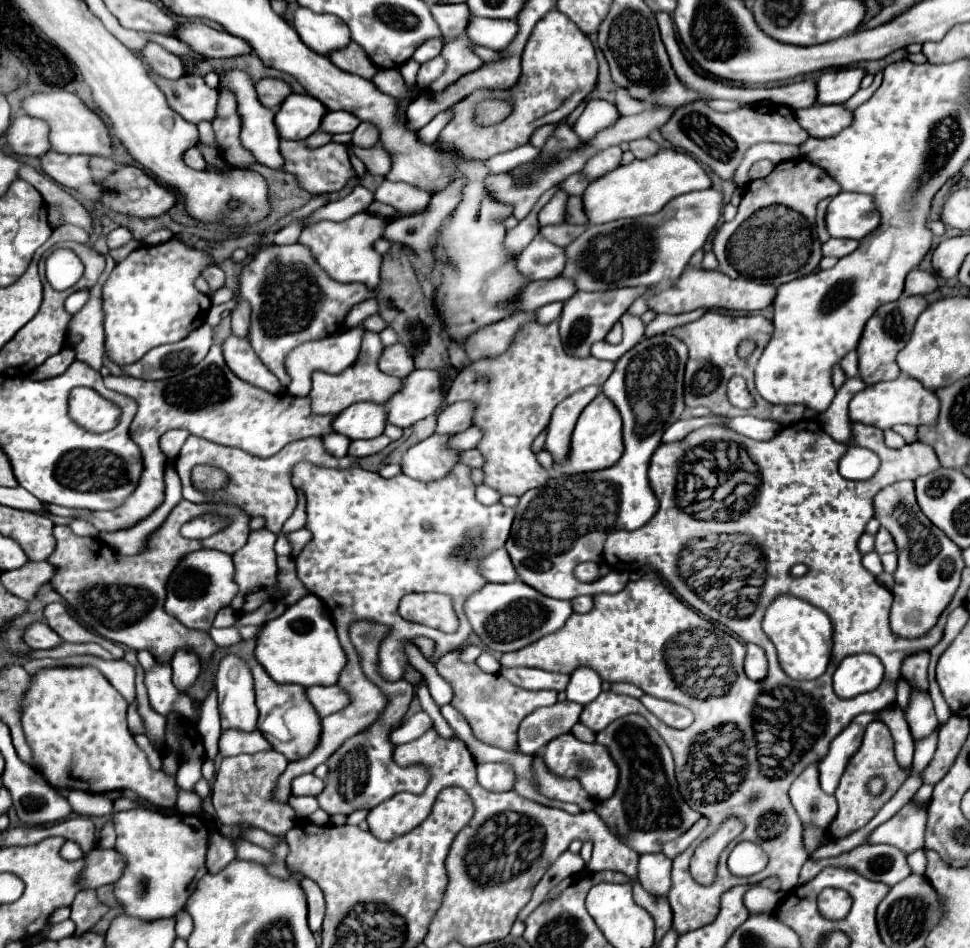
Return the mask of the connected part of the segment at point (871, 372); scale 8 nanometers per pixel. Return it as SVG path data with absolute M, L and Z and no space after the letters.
M902 296L894 302L880 306L876 310L876 314L866 322L864 334L862 334L858 350L856 350L858 352L860 378L866 384L898 378L900 370L898 370L898 364L896 364L896 354L898 354L898 350L902 350L906 346L906 342L912 334L914 322L922 314L922 310L926 310L926 306L928 306L928 302L924 300L924 296Z

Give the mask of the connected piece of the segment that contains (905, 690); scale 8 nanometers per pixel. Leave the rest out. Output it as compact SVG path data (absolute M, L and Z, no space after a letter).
M902 680L900 684L898 684L898 696L896 696L896 704L898 704L898 708L902 708L902 712L906 712L906 708L908 708L908 702L910 702L910 686Z

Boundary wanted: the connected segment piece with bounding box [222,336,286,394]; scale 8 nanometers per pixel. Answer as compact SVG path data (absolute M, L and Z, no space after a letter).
M230 336L224 344L224 358L228 368L242 380L254 384L254 386L262 386L268 392L276 392L276 394L284 394L286 388L278 382L278 378L262 364L262 360L256 356L256 352L252 350L248 340Z

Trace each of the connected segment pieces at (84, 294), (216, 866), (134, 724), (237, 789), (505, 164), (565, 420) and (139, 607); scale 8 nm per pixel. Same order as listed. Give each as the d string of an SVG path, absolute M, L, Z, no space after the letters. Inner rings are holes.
M80 290L80 292L74 292L66 298L64 308L66 308L68 314L76 314L86 302L88 302L88 290Z
M214 832L210 836L208 844L208 854L206 854L206 866L208 872L218 872L222 870L228 862L236 858L236 842L232 838L224 838L222 834Z
M134 700L130 706L128 706L128 728L132 734L146 734L146 728L138 716L138 702Z
M276 750L224 758L212 786L212 802L216 808L218 820L228 826L234 826L234 824L256 826L270 834L284 836L296 824L296 812L290 808L290 804L276 802L272 796L274 796L276 780L286 770L286 766L288 766L286 756Z
M520 146L487 159L485 164L492 174L508 172L520 164L534 160L539 153L540 149L536 146Z
M588 386L582 390L576 390L566 400L562 400L552 414L552 420L548 424L548 438L544 448L552 452L554 460L562 462L568 456L570 436L574 430L574 422L578 420L580 412L600 394L598 386Z
M182 500L170 512L164 526L158 528L156 534L150 538L148 550L138 556L122 556L100 540L80 538L76 534L72 534L72 530L68 526L56 526L54 534L56 534L56 550L48 558L48 562L58 566L58 574L54 576L54 588L68 602L68 606L76 612L78 620L92 630L90 632L88 628L84 628L72 616L70 642L96 642L96 644L104 646L114 658L122 658L124 650L120 644L124 644L137 652L141 650L152 652L152 656L158 664L170 664L179 649L194 652L198 656L200 664L206 664L214 656L216 644L208 632L188 629L166 612L164 609L167 595L166 584L168 574L174 570L176 560L180 560L184 554L188 554L192 550L212 548L212 550L224 550L228 554L234 554L236 550L240 550L244 546L244 542L248 540L248 534L250 534L250 516L240 506L214 502L192 504L192 502ZM205 513L228 516L231 522L220 534L214 534L210 538L204 538L204 540L184 538L180 534L180 526L188 518Z

